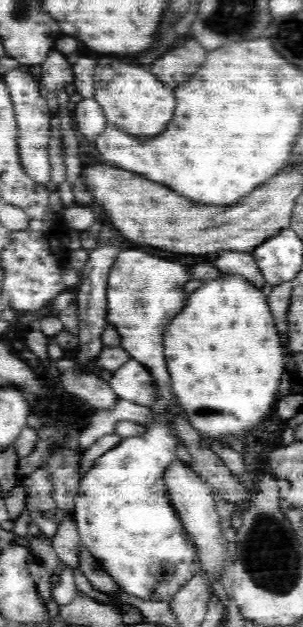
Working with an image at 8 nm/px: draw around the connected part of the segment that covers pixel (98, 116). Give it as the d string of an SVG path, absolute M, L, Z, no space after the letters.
M94 97L83 98L81 102L71 106L71 110L78 134L88 142L96 142L97 137L104 133L109 124L100 104Z

